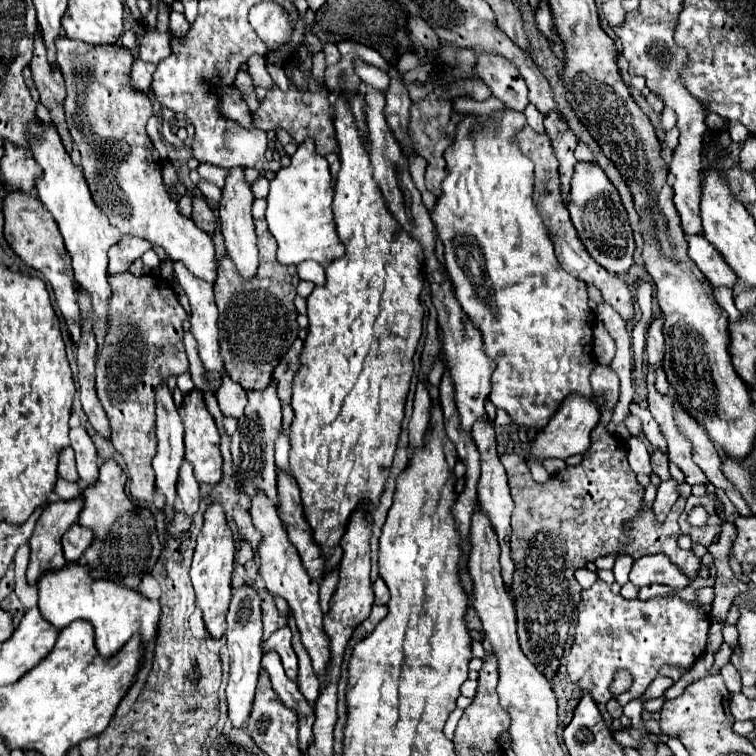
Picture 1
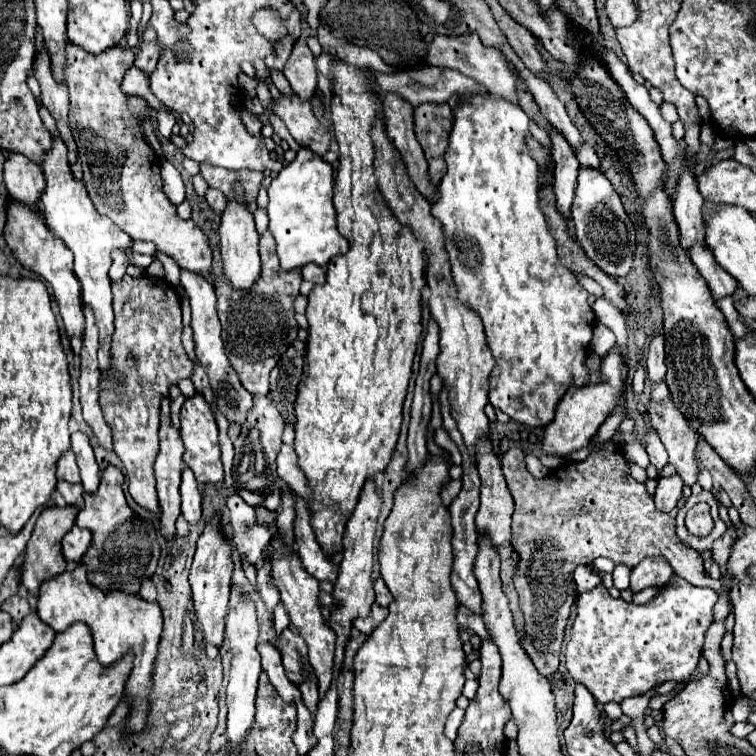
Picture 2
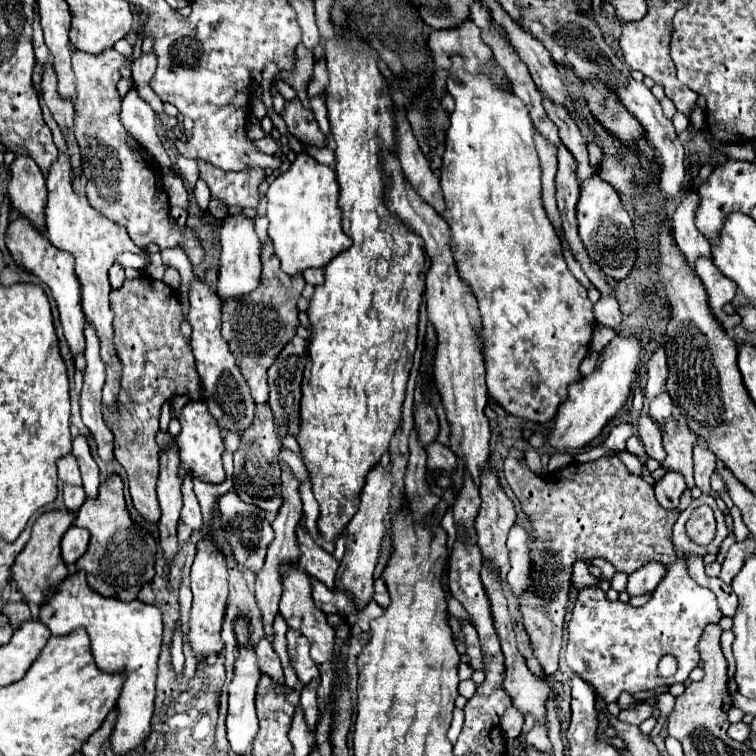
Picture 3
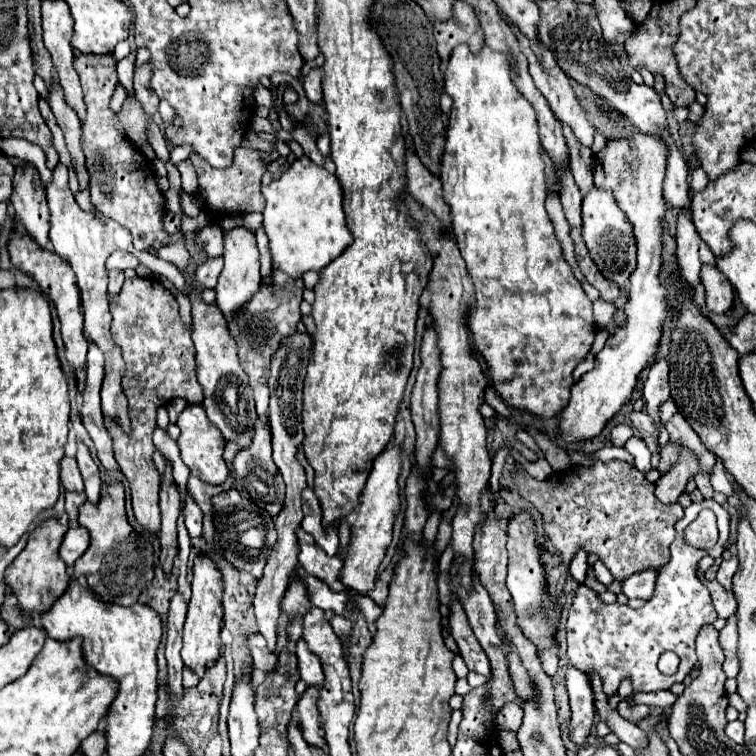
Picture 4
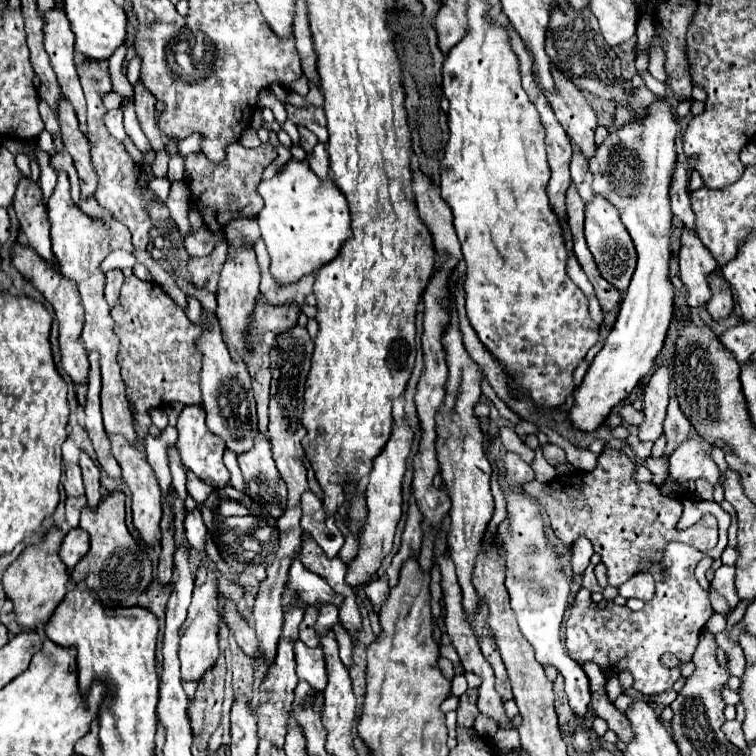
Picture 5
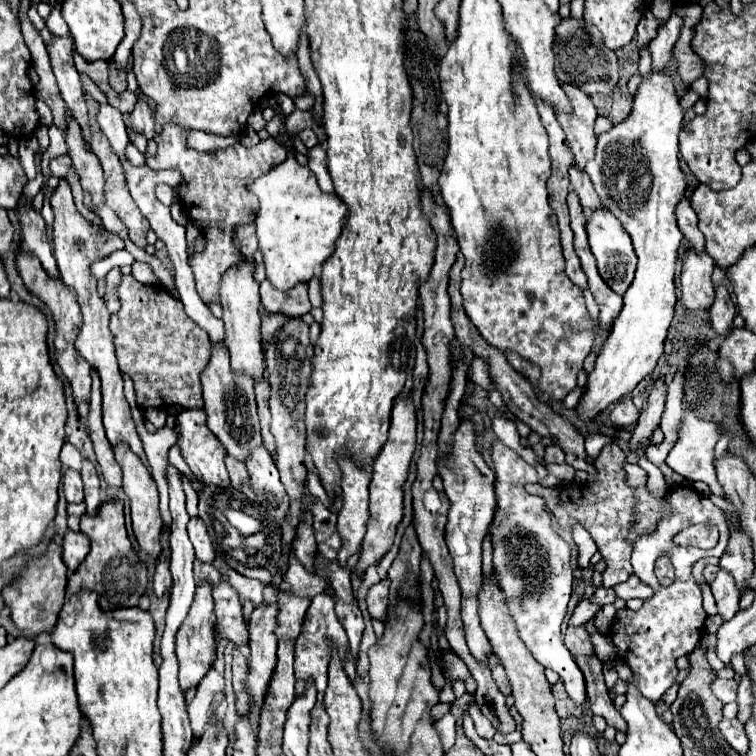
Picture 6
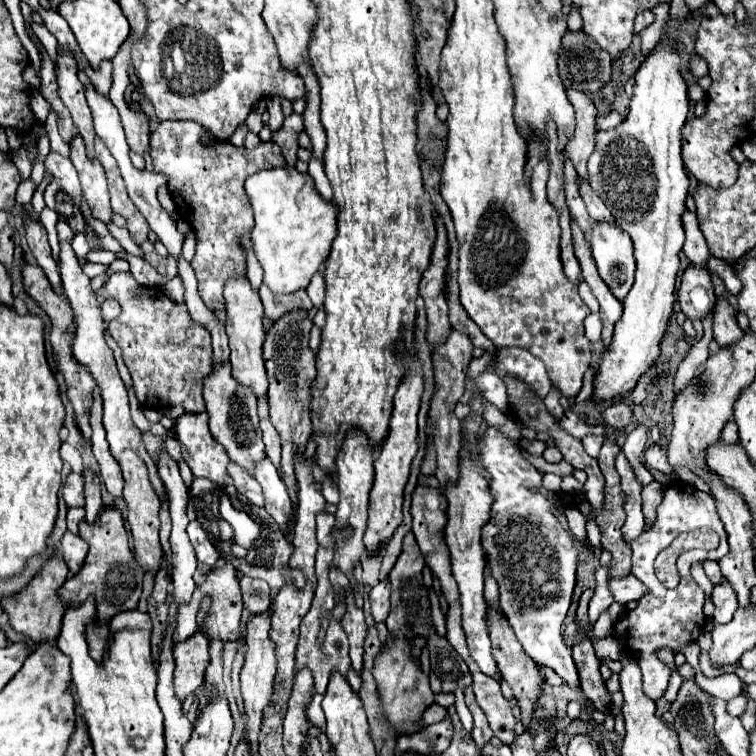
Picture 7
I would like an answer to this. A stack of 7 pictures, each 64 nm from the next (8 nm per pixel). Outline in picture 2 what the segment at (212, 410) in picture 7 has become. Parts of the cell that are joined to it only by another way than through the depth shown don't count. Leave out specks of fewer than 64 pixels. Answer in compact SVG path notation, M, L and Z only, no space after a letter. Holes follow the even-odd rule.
M180 270L180 284L182 284L182 288L186 290L186 294L190 298L196 356L200 360L200 366L208 372L210 386L212 386L212 390L216 394L216 404L218 404L220 412L228 418L228 422L244 424L246 414L252 408L252 394L246 392L246 388L240 384L234 368L230 366L230 362L226 358L226 350L224 350L224 344L222 344L222 338L220 338L220 320L218 320L218 312L216 312L214 286L212 286L212 282L204 280L202 276L192 274L188 270Z

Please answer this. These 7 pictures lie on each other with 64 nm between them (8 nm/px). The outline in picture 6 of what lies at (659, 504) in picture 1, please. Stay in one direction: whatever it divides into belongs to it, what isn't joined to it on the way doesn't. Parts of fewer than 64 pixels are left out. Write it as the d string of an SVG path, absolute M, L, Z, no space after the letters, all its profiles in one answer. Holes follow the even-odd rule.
M686 410L684 418L682 418L682 428L680 428L680 434L678 434L678 442L676 446L670 450L668 458L666 458L666 464L678 472L680 476L684 476L686 480L702 480L710 486L712 494L716 496L724 496L722 492L722 486L718 484L716 480L716 472L714 472L714 444L718 442L718 426L712 424L712 422L702 422L702 420L696 420L696 414Z

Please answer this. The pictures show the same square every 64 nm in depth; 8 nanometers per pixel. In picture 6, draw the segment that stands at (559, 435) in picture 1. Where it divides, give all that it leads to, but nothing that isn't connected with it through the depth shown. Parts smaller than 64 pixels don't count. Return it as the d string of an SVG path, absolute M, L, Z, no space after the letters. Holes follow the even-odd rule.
M652 72L650 78L642 80L638 88L632 114L622 124L616 124L610 132L598 136L596 158L592 158L586 164L586 172L590 174L594 190L598 192L602 204L610 206L612 214L622 222L622 226L630 234L638 256L638 268L636 268L634 282L624 294L622 312L612 324L610 336L596 358L594 370L588 374L586 392L580 396L580 402L576 406L576 414L582 422L592 422L610 404L630 394L638 386L638 382L654 370L658 358L664 352L664 338L668 334L668 326L672 322L674 304L676 304L674 266L678 258L678 246L682 242L682 232L676 224L676 214L674 214L678 200L684 196L682 192L686 190L686 180L678 164L678 134L682 130L682 118L684 118L684 110L676 96L674 82L664 72Z

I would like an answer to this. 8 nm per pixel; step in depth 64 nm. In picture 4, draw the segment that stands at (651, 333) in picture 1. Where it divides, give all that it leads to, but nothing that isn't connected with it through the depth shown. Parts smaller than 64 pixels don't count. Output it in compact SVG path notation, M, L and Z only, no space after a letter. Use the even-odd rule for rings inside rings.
M658 358L654 364L650 364L648 378L644 382L644 404L648 414L654 418L656 426L660 428L658 420L658 406L668 400L670 386L668 386L668 362L664 358Z

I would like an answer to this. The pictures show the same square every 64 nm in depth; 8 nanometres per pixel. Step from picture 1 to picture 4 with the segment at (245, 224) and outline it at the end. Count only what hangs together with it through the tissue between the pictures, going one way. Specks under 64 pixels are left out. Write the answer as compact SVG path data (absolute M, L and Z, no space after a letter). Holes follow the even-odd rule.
M236 226L228 232L224 232L224 268L218 276L218 284L214 288L218 308L226 318L230 318L236 310L240 310L250 296L254 296L260 290L260 262L258 262L258 248L256 248L256 236L244 226Z

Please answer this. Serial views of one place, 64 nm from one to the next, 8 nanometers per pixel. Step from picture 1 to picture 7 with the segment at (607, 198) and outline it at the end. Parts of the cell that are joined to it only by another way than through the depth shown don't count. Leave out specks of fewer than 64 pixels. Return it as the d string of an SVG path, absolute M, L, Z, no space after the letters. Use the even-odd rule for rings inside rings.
M592 222L590 246L592 256L598 264L600 278L606 282L612 294L618 296L618 300L624 300L624 296L634 284L636 270L630 236L622 232L622 228L616 222L614 224Z

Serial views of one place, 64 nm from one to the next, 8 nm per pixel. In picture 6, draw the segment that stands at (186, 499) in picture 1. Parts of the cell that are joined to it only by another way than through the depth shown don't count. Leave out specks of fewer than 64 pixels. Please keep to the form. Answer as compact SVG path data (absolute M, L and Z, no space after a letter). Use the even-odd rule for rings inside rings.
M196 516L196 518L190 518L188 522L188 536L190 536L190 542L196 550L196 558L202 560L202 562L214 562L214 548L212 548L212 542L208 538L208 532L206 532L206 524Z

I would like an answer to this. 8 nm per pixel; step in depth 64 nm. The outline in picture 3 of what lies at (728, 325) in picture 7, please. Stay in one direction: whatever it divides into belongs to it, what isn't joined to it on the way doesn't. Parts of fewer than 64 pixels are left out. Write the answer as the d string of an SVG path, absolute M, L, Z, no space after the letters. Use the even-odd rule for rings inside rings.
M698 260L696 264L696 274L702 278L706 292L710 296L710 308L714 312L720 312L726 302L732 302L736 294L736 284L734 280L726 278L712 260Z

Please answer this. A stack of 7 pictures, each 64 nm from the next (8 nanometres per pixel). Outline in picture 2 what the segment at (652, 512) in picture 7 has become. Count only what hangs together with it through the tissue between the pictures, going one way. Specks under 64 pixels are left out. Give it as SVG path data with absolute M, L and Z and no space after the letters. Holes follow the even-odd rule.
M670 396L664 402L650 400L648 412L654 430L670 454L668 462L676 466L684 484L691 487L698 482L698 464L694 460L696 436L692 428L688 428L686 418L676 410Z

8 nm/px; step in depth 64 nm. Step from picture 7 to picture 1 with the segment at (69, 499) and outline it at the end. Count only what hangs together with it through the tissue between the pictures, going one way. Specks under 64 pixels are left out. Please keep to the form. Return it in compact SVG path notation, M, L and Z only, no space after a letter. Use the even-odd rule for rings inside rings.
M70 446L60 452L58 474L62 478L66 478L68 482L78 482L78 472L76 472L76 464L74 464L74 450Z

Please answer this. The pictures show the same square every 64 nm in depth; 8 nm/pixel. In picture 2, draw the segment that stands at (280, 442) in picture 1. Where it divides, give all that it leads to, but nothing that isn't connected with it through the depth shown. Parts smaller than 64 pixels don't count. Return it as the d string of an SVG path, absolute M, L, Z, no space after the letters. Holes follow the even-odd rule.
M286 444L280 446L276 466L278 466L278 476L286 484L290 484L290 488L294 492L298 492L306 500L306 504L310 504L310 490L306 486L306 478L304 478L302 470L296 466L296 454L294 454L292 446L286 446Z

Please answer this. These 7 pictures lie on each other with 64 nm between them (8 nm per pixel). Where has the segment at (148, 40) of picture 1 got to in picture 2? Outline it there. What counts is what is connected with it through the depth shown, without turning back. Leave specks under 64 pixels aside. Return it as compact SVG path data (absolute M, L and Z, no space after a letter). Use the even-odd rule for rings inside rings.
M142 42L136 50L136 62L134 66L152 74L158 62L158 56L162 54L162 48L158 48L158 42Z

